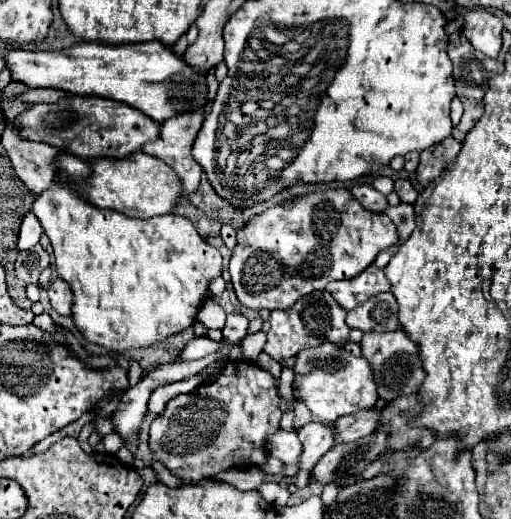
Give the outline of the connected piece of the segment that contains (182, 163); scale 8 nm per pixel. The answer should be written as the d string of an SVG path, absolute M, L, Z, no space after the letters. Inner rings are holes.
M194 108L190 112L184 112L184 114L178 114L174 118L168 118L160 124L160 132L158 132L158 138L152 140L152 142L146 142L142 146L142 152L162 160L164 164L168 164L170 168L174 168L176 176L180 178L180 186L182 186L182 196L190 196L198 184L200 184L200 176L202 176L202 168L198 162L192 160L192 140L194 136L198 134L198 128L202 126L202 120L204 120L204 108Z

